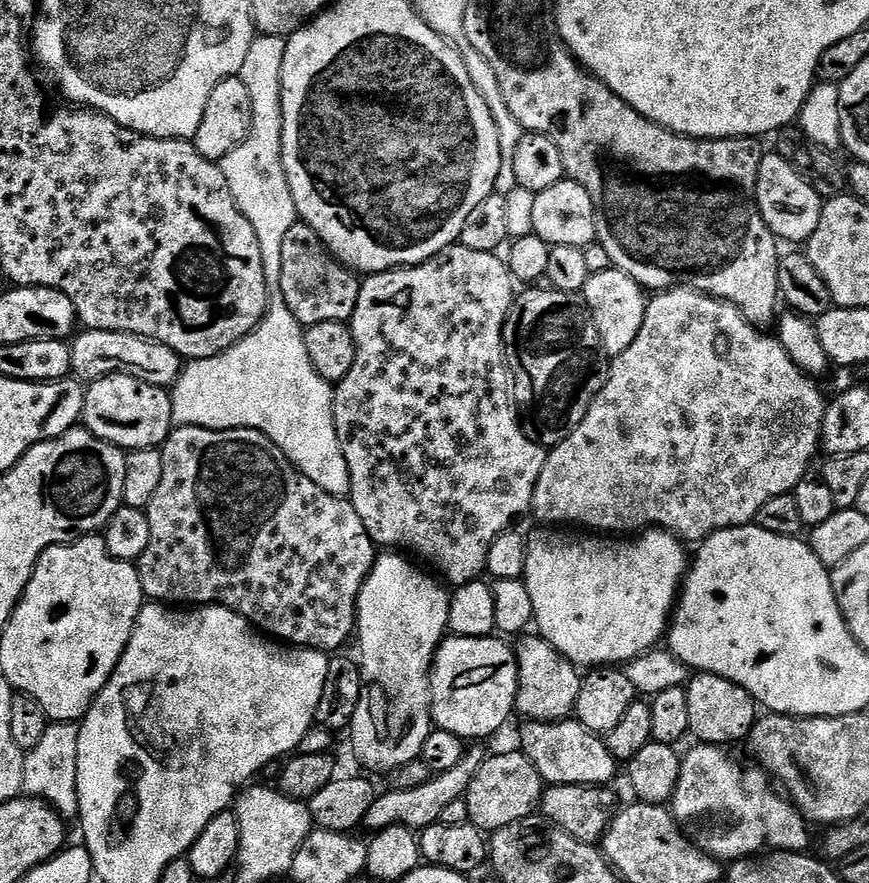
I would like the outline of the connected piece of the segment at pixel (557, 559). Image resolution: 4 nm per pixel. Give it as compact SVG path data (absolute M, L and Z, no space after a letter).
M655 526L641 531L639 534L629 535L627 538L605 538L600 534L580 534L584 536L575 536L572 530L550 530L554 532L536 532L533 536L527 537L528 549L526 550L526 566L522 577L524 585L528 588L530 602L532 603L532 615L534 624L539 635L543 636L550 646L559 650L570 663L577 666L583 664L592 664L588 666L620 666L630 661L641 653L655 649L656 644L661 643L666 629L670 623L670 613L674 608L674 601L678 596L678 589L682 584L682 577L690 564L689 553L684 553L681 537L674 532L669 532Z

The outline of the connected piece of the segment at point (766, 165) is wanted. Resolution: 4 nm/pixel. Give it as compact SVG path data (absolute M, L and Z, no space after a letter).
M775 150L769 151L769 156L759 157L754 185L756 207L770 231L781 241L789 240L792 246L803 245L812 237L820 217L822 196L816 193L811 183L815 184L805 173L790 166L790 162L786 162L786 158L779 156Z

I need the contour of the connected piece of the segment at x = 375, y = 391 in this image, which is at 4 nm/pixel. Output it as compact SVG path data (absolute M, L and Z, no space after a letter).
M457 242L420 264L371 273L360 285L358 302L354 306L350 321L356 347L354 366L350 366L350 374L346 374L346 378L342 378L335 385L332 394L334 422L340 445L346 454L346 466L350 470L350 499L354 510L358 510L358 518L362 518L373 545L389 544L392 547L389 549L407 550L413 557L421 556L416 558L425 565L433 564L428 566L435 569L452 586L468 584L471 580L481 579L485 575L486 558L494 538L509 531L515 525L512 523L524 511L527 513L531 509L534 486L546 455L545 449L540 449L520 429L521 417L510 395L510 369L504 355L504 320L512 308L514 277L509 272L507 263L501 257L499 260L496 255L495 251L470 250L466 245Z

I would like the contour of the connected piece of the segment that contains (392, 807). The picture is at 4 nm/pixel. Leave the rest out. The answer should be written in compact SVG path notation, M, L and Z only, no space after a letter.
M469 751L463 755L459 762L450 766L445 772L433 775L431 779L422 782L417 788L398 788L393 787L392 792L384 792L375 797L370 806L370 810L366 810L366 818L363 822L365 829L383 830L391 824L402 824L406 828L419 830L437 823L442 814L442 810L455 800L463 797L464 791L470 786L470 778L474 778L474 774L478 770L482 756L481 753Z

